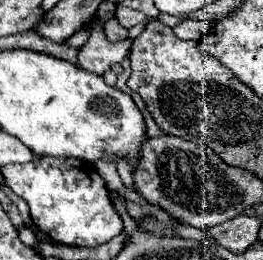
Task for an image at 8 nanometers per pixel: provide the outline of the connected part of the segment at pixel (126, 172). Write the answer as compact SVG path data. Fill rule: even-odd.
M118 158L116 166L118 166L118 174L120 174L124 186L136 192L136 186L134 186L134 180L132 180L132 164L128 164L128 160L124 160L124 158Z

